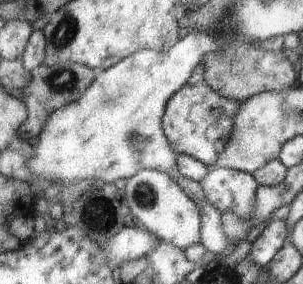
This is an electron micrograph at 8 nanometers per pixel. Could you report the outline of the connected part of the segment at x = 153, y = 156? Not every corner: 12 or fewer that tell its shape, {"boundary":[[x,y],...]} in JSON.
{"boundary":[[217,35],[141,49],[49,116],[26,160],[42,183],[166,172],[228,252],[221,212],[162,126]]}

